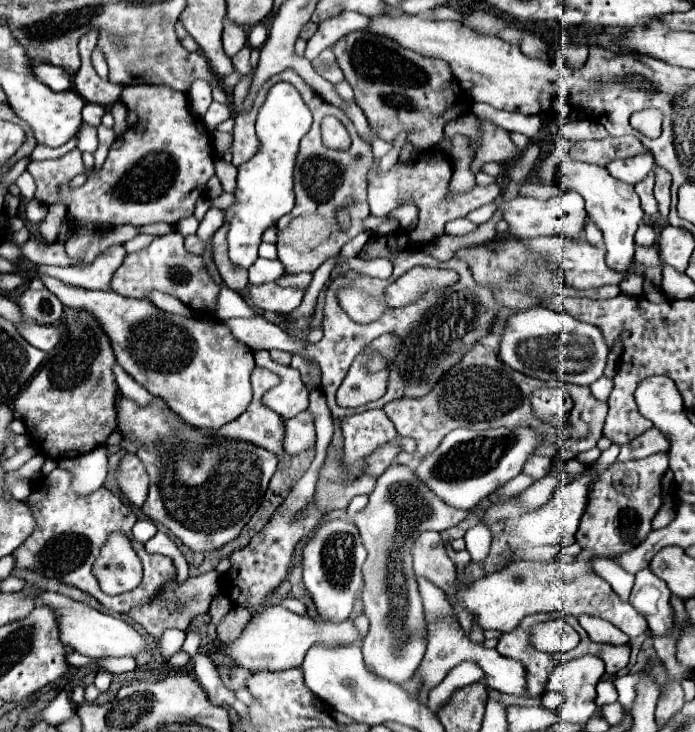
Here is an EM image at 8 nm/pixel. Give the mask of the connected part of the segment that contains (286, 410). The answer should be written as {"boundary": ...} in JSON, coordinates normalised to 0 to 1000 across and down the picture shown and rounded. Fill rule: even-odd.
{"boundary":[[[371,478],[365,481],[365,492],[368,500],[386,503],[388,508],[400,511],[406,519],[400,527],[394,527],[391,533],[386,533],[377,541],[377,552],[391,557],[400,568],[406,568],[406,574],[417,574],[420,568],[426,568],[429,563],[443,557],[443,533],[437,527],[437,522],[429,514],[429,505],[417,503],[417,500],[403,500],[397,497],[383,478]]]}

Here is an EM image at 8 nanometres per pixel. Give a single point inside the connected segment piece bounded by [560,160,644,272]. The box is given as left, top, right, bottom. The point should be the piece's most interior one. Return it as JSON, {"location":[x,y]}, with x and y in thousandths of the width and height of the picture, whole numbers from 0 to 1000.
{"location":[882,281]}

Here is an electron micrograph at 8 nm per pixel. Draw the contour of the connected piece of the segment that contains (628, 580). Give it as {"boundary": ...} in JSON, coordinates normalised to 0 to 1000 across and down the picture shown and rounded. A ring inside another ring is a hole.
{"boundary":[[[863,760],[852,762],[852,776],[883,803],[886,811],[892,811],[895,820],[904,820],[909,798],[912,798],[912,787],[898,781],[886,768],[881,768],[875,762],[863,762]]]}

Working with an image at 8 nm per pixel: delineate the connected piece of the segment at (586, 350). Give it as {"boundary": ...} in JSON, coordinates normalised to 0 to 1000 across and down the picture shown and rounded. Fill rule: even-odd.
{"boundary":[[[774,418],[765,423],[745,426],[728,440],[717,486],[725,497],[757,514],[846,527],[869,511],[875,481],[878,475],[875,470],[869,470],[863,448],[835,440],[817,429],[803,429],[791,421]]]}

